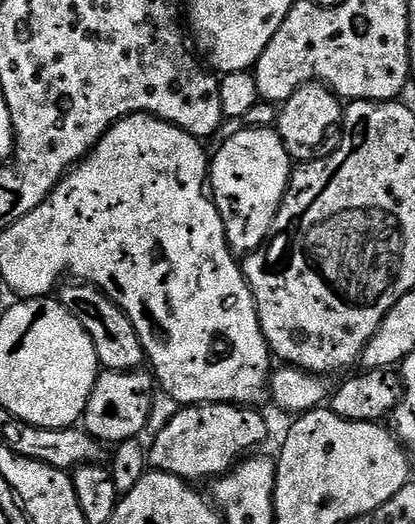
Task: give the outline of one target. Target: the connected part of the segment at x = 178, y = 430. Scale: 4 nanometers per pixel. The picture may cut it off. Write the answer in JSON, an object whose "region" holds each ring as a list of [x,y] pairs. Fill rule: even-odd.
{"region":[[[191,404],[179,407],[178,413],[164,430],[153,437],[148,448],[148,464],[155,472],[167,472],[182,480],[199,482],[205,476],[221,478],[247,454],[253,453],[266,440],[266,420],[254,406],[240,404]]]}

